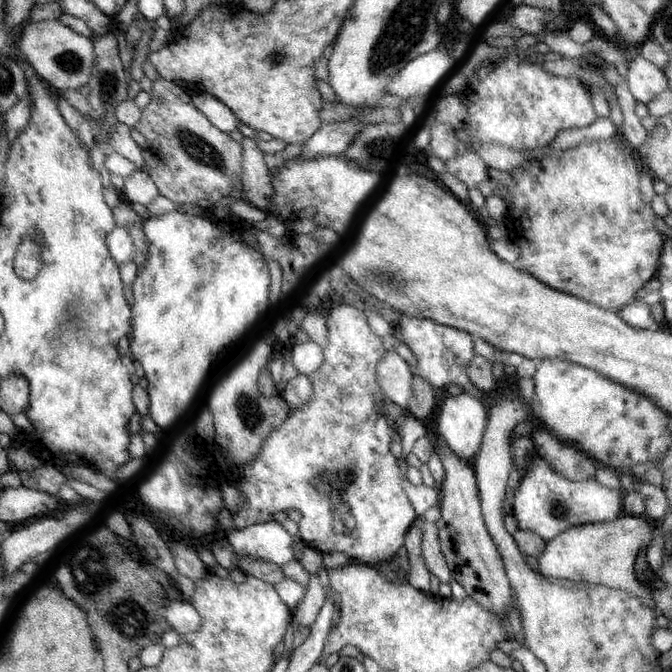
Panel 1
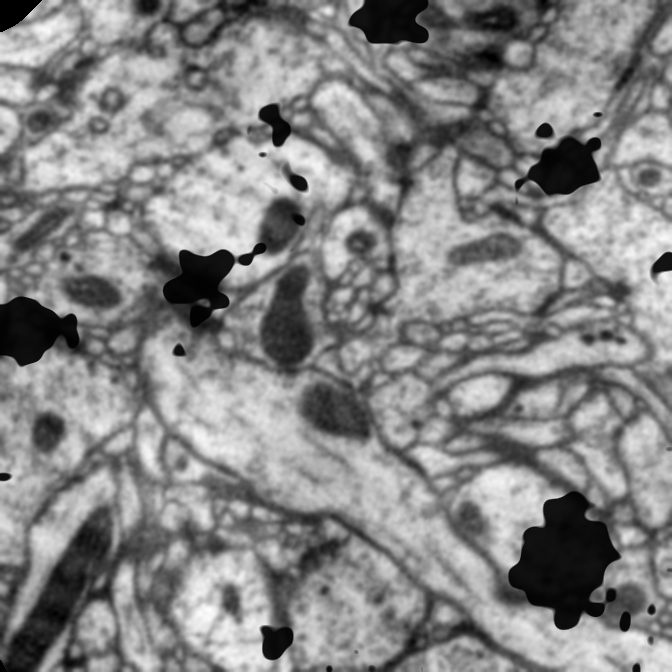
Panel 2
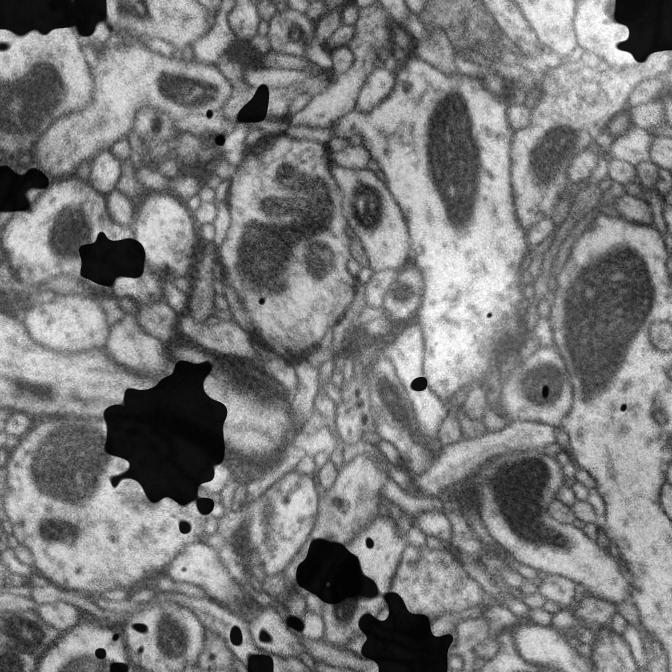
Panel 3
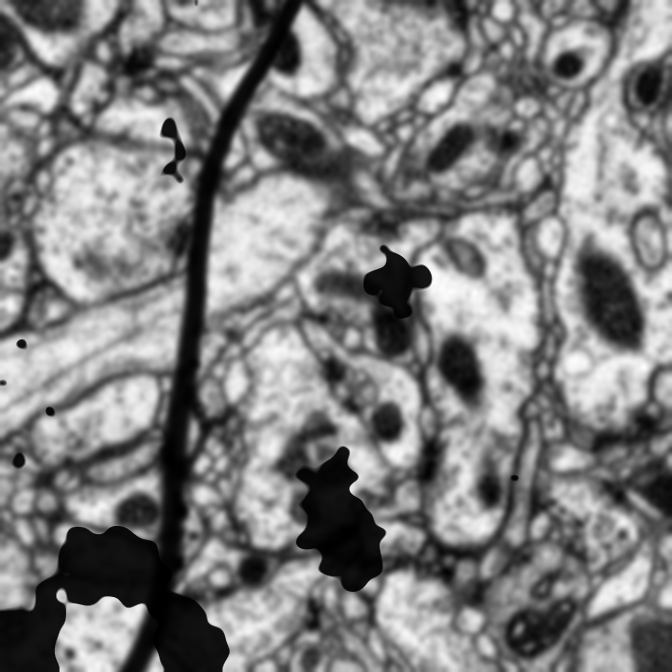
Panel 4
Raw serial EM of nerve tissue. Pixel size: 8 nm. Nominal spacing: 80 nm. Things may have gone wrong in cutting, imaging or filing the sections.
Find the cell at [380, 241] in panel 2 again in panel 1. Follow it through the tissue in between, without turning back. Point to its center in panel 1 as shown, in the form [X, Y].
[239, 414]

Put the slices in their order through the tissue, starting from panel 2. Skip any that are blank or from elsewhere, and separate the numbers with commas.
2, 1, 4, 3

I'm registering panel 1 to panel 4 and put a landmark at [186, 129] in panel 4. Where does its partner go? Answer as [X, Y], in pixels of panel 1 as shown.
[503, 110]

